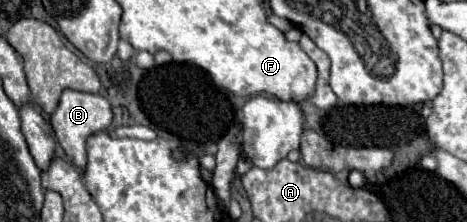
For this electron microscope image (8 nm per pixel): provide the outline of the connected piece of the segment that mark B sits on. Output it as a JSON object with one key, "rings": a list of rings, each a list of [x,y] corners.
{"rings":[[[64,90],[58,108],[52,112],[50,116],[54,134],[60,142],[60,146],[64,148],[66,156],[70,158],[70,162],[74,162],[78,168],[86,166],[86,138],[94,132],[106,130],[112,122],[112,108],[108,104],[108,100],[100,94],[88,94],[88,92],[80,92],[80,90]]]}

